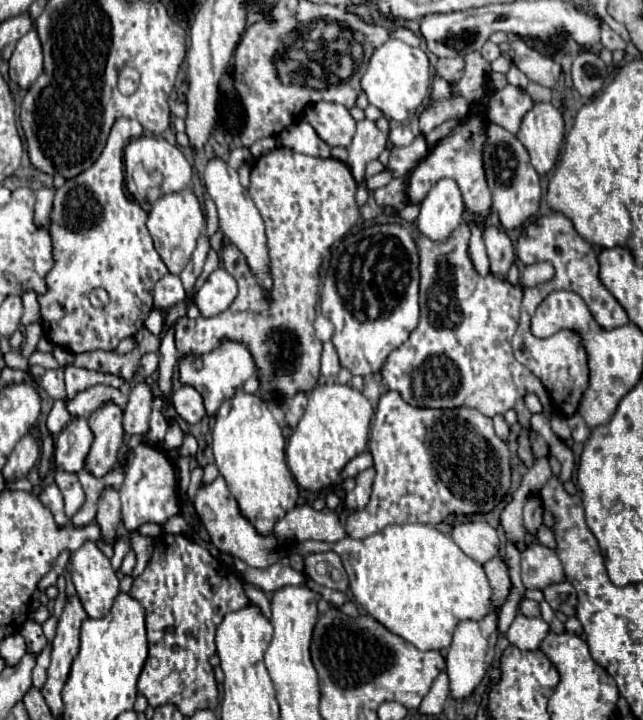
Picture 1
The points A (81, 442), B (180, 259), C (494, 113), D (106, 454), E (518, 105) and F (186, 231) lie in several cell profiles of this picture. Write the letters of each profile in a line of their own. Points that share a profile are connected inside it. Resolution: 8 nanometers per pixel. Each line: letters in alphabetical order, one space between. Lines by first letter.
A
B F
C E
D

